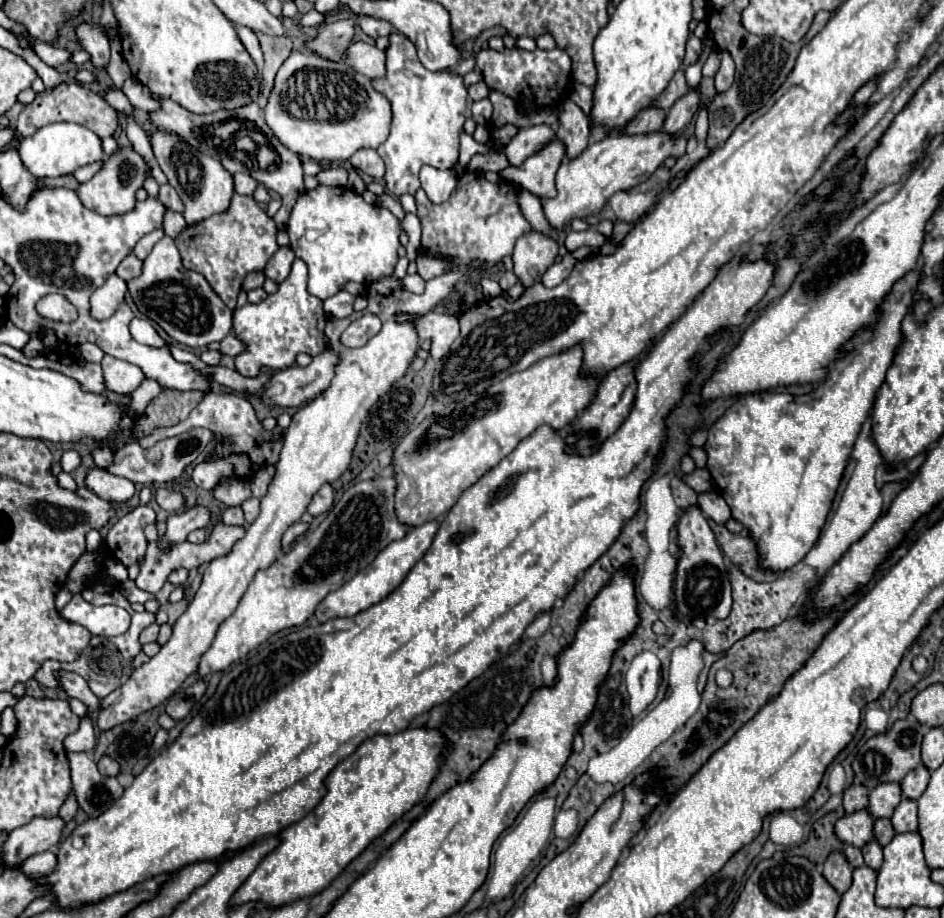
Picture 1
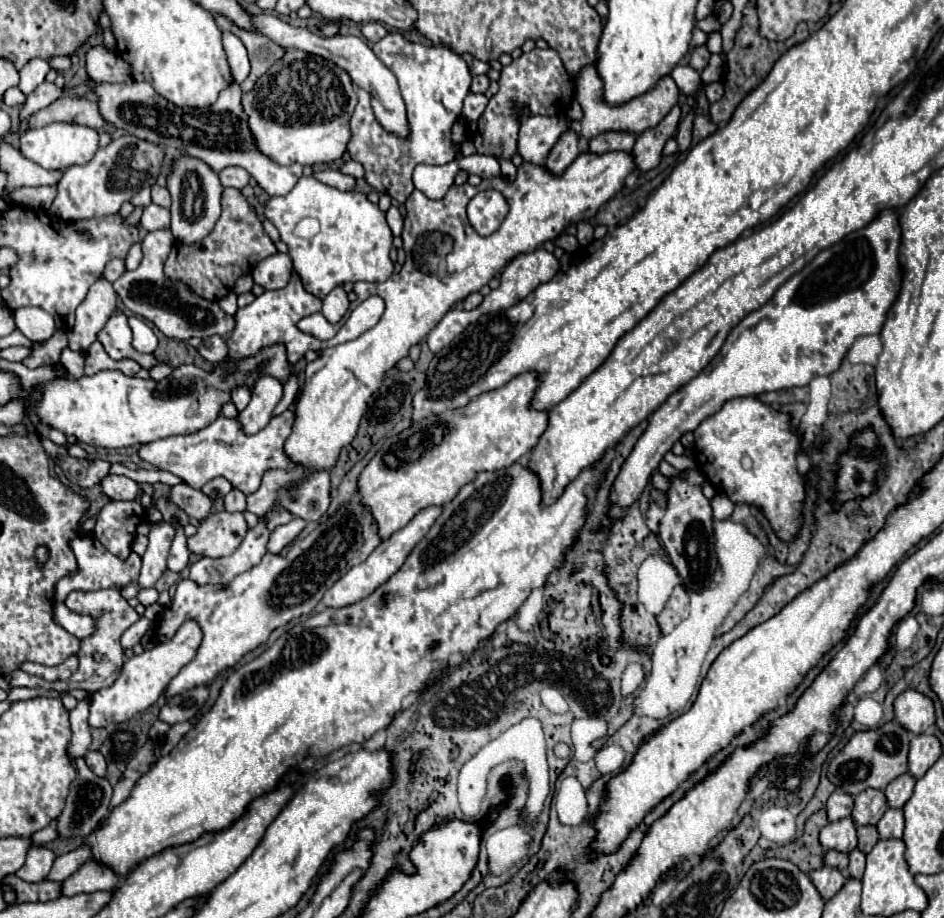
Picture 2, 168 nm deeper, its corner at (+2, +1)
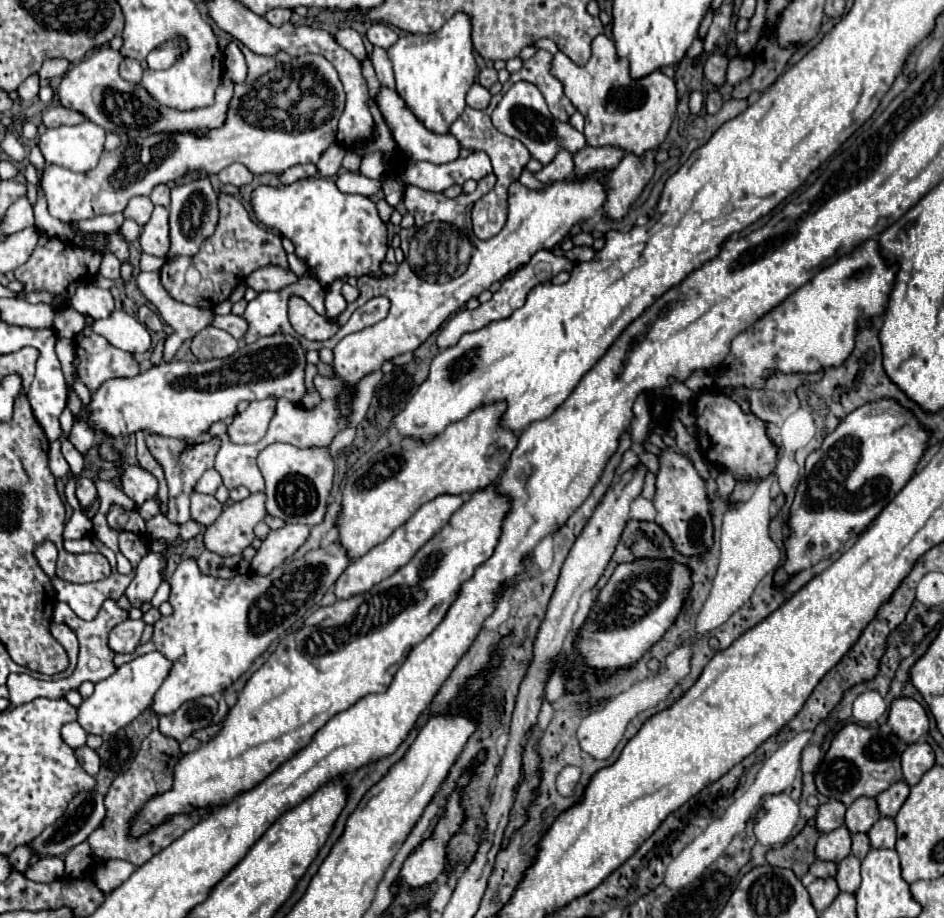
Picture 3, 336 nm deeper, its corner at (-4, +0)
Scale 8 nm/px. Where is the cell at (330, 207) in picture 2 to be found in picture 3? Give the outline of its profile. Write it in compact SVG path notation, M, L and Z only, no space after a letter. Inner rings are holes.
M304 178L290 186L258 186L252 192L252 208L256 218L276 230L280 236L292 240L296 248L296 256L306 262L310 276L316 278L324 288L328 288L334 280L346 280L350 276L386 276L382 272L382 262L386 260L388 250L388 228L386 222L380 218L376 204L358 194L344 194L338 190L336 182L332 178Z

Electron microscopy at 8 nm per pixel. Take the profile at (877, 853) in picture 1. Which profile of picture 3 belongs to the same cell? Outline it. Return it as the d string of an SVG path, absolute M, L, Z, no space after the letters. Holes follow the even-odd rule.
M850 854L842 862L838 862L836 882L838 882L838 888L844 892L856 892L858 890L862 876L860 876L860 860L854 854Z

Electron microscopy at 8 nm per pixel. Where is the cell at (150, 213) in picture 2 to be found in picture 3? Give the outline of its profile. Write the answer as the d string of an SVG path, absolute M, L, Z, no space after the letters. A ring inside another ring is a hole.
M136 196L136 198L132 198L132 200L128 202L128 206L126 206L126 210L124 210L124 216L126 216L126 218L132 218L132 220L136 220L140 226L144 226L144 224L150 220L152 210L154 210L154 204L152 204L150 198L146 198L146 196Z

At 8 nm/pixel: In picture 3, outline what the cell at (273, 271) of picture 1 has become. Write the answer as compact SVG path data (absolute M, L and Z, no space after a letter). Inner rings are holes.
M270 264L270 266L264 266L264 268L254 270L246 278L246 284L250 288L254 288L256 292L266 292L266 290L278 292L278 290L294 284L296 280L298 280L298 276L290 268L280 268L280 266Z

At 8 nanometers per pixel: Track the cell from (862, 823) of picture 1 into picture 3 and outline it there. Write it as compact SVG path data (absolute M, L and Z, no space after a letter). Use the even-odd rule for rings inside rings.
M846 826L836 828L832 832L824 832L816 844L816 856L820 860L840 862L850 854L850 844L852 844L852 834Z

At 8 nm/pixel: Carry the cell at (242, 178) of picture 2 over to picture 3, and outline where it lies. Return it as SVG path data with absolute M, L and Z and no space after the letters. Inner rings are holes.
M230 164L218 174L222 184L234 184L234 186L244 186L252 182L252 172L244 164Z

